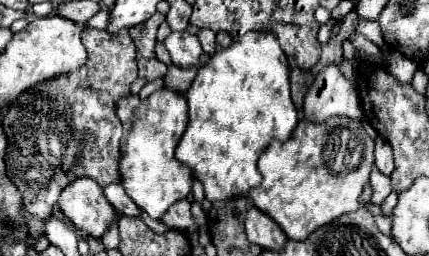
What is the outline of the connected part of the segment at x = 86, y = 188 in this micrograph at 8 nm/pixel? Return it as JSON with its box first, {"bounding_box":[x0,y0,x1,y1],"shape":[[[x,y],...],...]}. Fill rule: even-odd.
{"bounding_box":[58,177,116,237],"shape":[[[80,177],[70,183],[62,191],[58,207],[76,229],[82,229],[92,237],[102,237],[116,217],[102,187],[90,177]]]}

